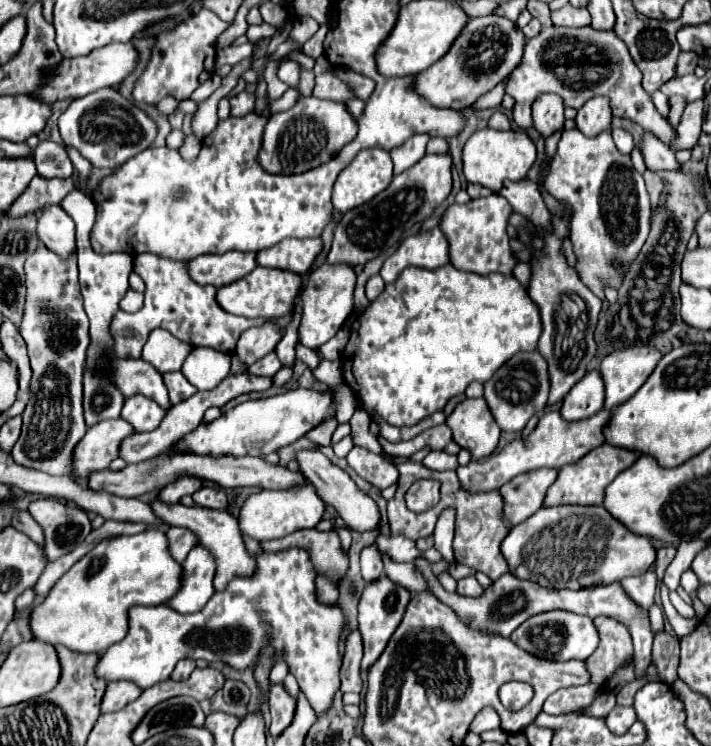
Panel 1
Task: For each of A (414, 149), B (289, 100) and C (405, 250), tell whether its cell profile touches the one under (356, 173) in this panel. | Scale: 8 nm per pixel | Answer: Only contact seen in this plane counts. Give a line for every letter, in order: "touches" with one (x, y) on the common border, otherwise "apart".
A: touches (392, 162)
B: apart
C: apart

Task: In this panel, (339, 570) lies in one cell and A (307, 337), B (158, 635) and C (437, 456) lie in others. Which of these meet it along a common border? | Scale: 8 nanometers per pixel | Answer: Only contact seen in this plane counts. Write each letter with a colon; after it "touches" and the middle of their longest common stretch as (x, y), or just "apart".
A: apart
B: touches (297, 547)
C: apart

